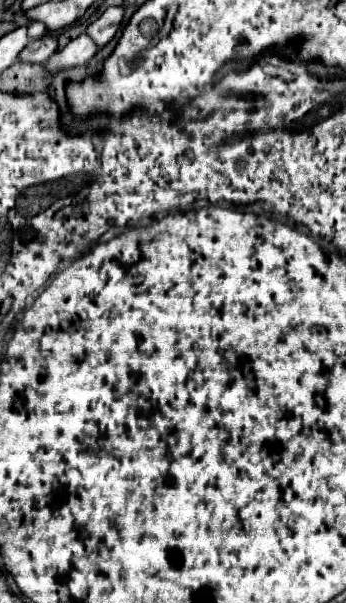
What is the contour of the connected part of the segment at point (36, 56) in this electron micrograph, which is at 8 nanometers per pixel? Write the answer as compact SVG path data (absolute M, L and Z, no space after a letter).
M45 35L37 41L31 41L23 53L19 55L21 61L27 61L27 63L45 63L53 53L57 51L57 37L51 37L51 35Z

